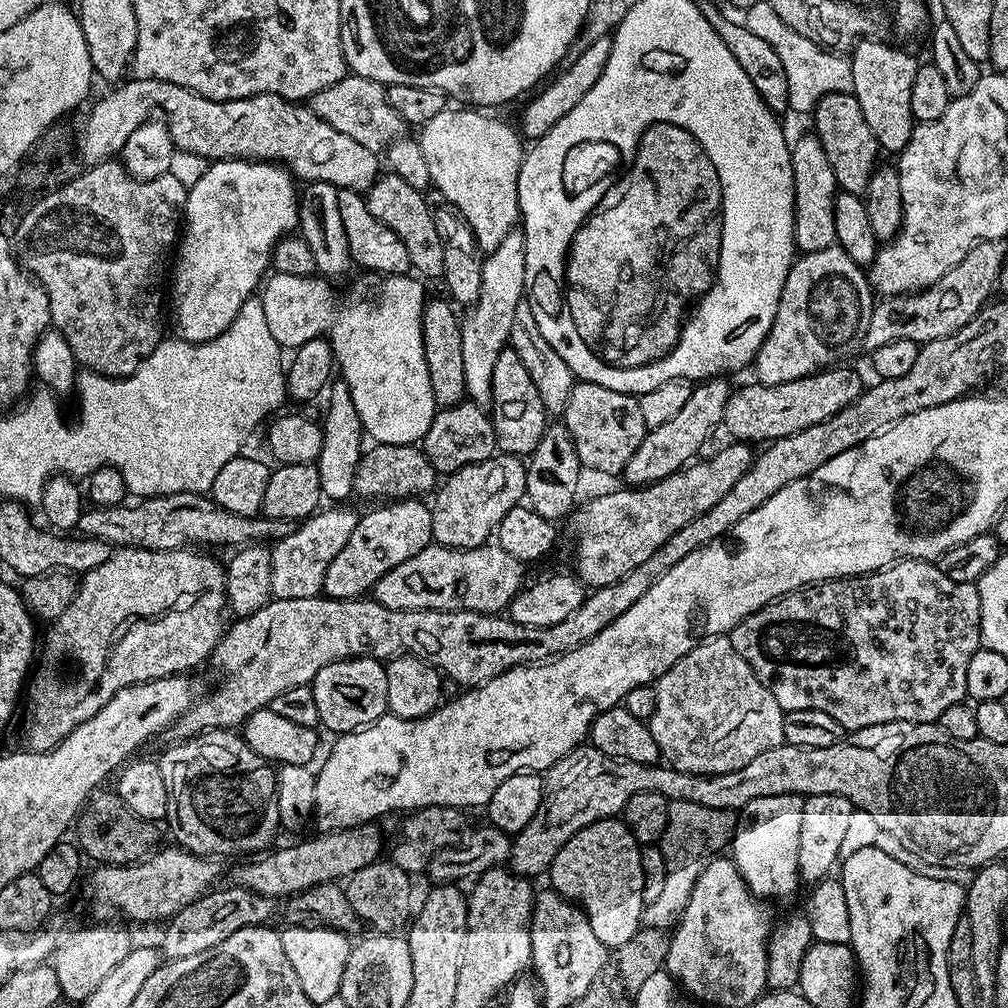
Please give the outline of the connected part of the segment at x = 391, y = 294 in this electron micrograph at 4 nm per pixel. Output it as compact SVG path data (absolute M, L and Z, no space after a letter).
M281 272L269 275L262 288L266 322L270 325L270 334L274 334L284 350L295 350L307 340L326 337L332 346L335 367L348 383L354 410L358 410L361 429L377 444L416 444L423 441L438 411L434 390L430 390L430 370L426 370L426 354L422 346L422 314L426 303L424 288L419 284L421 281L412 274L364 274L361 277L361 280L353 282L344 305L340 305L332 289L335 287L319 275L299 276Z

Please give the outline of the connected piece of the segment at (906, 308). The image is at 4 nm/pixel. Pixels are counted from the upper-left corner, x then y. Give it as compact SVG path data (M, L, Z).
M983 240L970 250L970 254L966 254L966 258L962 258L962 262L958 262L958 266L942 274L942 278L938 278L938 282L928 288L921 292L881 299L872 309L864 348L871 350L886 346L886 342L899 340L909 340L923 346L931 340L946 338L962 330L962 326L966 326L966 322L974 319L981 308L989 303L988 295L997 291L1000 271L1006 263L1004 246L999 240Z

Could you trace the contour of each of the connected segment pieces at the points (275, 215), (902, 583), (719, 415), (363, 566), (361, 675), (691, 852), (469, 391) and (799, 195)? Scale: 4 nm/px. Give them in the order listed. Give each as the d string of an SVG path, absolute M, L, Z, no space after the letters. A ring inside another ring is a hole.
M263 160L209 163L202 178L188 189L182 235L170 268L170 320L176 323L175 335L179 339L205 344L231 326L244 303L255 293L252 291L261 287L272 263L272 247L297 227L299 210L298 184L287 168Z
M899 560L889 568L879 568L877 572L867 572L864 576L850 576L842 580L822 580L818 584L810 584L780 596L750 614L730 633L734 650L746 658L746 662L754 670L754 674L774 694L778 706L785 712L794 710L822 710L822 714L830 714L841 729L855 730L866 726L878 726L886 722L914 722L915 724L935 724L939 721L942 710L961 703L967 697L966 666L970 666L970 658L982 647L980 638L980 590L976 584L954 582L945 574L939 563L931 560Z
M713 376L710 380L699 381L693 387L690 399L675 418L670 418L664 425L654 426L645 432L642 446L634 450L630 462L626 462L624 467L622 479L625 485L644 488L648 484L657 484L662 482L662 478L670 478L670 474L687 468L701 455L700 447L711 438L715 428L719 429L723 425L726 402L734 391L733 385L728 385L726 381L724 376Z
M409 498L399 502L388 502L385 508L376 508L373 512L361 515L354 526L354 534L344 536L341 548L335 549L336 557L330 562L324 579L323 595L331 600L354 600L371 593L378 578L394 566L414 558L418 550L432 539L432 509L423 499Z
M372 656L330 662L330 666L318 670L310 687L318 706L320 724L328 727L332 734L356 732L388 712L386 667Z
M674 800L669 803L666 830L658 845L666 858L666 883L658 898L654 898L654 902L645 907L645 921L665 930L675 925L686 910L686 902L690 902L694 882L698 882L702 870L719 853L716 852L719 848L729 847L736 834L737 819L736 812L714 810L710 806L698 806L694 802Z
M510 231L493 252L483 257L481 266L481 292L475 303L467 309L468 317L463 317L462 330L462 366L466 373L466 396L481 406L491 405L494 362L498 354L509 347L510 326L514 322L514 309L518 302L525 299L524 271L526 254L524 253L523 231Z
M808 134L791 145L794 170L794 242L801 253L826 250L836 244L834 234L834 202L837 187L830 158L822 150L822 142L815 134Z

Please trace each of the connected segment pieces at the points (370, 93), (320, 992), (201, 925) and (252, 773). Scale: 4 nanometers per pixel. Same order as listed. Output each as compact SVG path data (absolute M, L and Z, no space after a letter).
M355 74L342 77L334 86L326 86L326 90L318 90L318 94L310 97L310 107L322 122L334 126L334 130L347 134L354 138L354 142L377 154L401 139L403 132L400 131L406 128L404 120L394 114L394 106L390 106L385 85Z
M306 924L281 927L279 934L282 950L286 950L286 962L290 962L290 967L294 969L294 974L312 1005L319 1006L338 996L342 986L342 973L346 970L346 958L350 958L353 941L345 933L333 928L313 928Z
M239 886L209 890L190 906L178 910L171 920L163 925L164 937L158 941L158 947L165 961L178 958L190 958L190 954L202 954L202 950L211 950L218 942L226 942L230 934L238 934L243 928L259 928L267 925L272 915L277 915L278 904L273 897L259 896Z
M232 730L202 732L199 736L171 745L158 756L162 778L166 778L168 791L168 815L166 825L172 831L177 845L185 852L205 858L240 856L243 852L260 854L281 831L278 818L278 794L276 793L276 768L252 752L243 735Z

